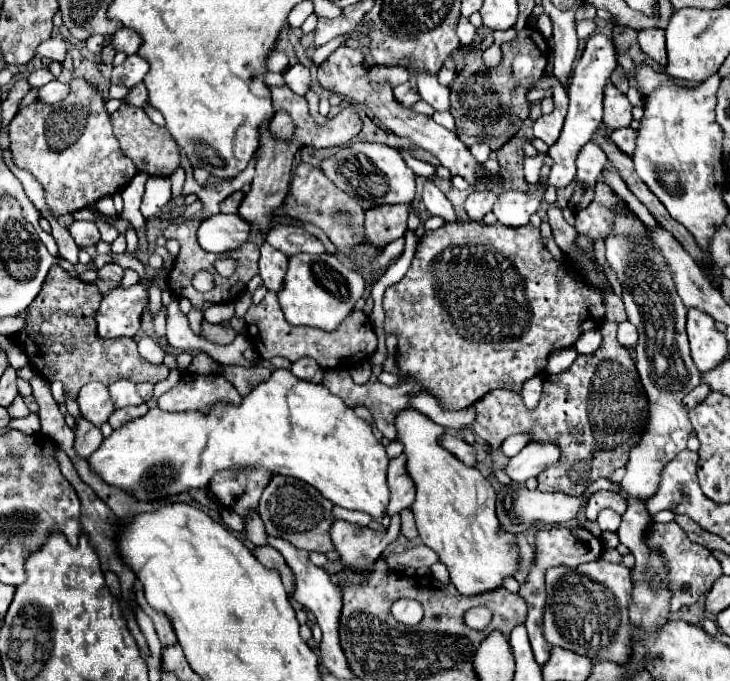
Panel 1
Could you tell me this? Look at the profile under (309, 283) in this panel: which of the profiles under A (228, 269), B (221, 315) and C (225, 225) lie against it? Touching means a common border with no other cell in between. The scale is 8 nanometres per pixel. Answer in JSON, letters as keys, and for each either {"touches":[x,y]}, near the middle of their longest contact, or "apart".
{"A":"apart","B":"apart","C":"apart"}

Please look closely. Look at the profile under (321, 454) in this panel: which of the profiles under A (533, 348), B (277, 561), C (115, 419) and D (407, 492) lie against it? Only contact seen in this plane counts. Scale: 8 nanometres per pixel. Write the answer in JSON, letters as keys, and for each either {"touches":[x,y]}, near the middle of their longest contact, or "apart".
{"A":{"touches":[337,396]},"B":"apart","C":{"touches":[131,420]},"D":{"touches":[388,485]}}

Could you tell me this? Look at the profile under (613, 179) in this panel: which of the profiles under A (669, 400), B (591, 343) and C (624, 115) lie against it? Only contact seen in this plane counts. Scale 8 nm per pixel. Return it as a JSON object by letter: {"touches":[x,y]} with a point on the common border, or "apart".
{"A":{"touches":[639,218]},"B":"apart","C":"apart"}

